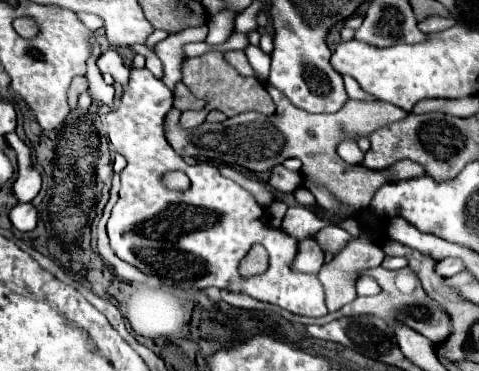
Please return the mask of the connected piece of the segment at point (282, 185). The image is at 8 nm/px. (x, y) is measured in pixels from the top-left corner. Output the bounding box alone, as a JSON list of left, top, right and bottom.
[269,164,301,192]

